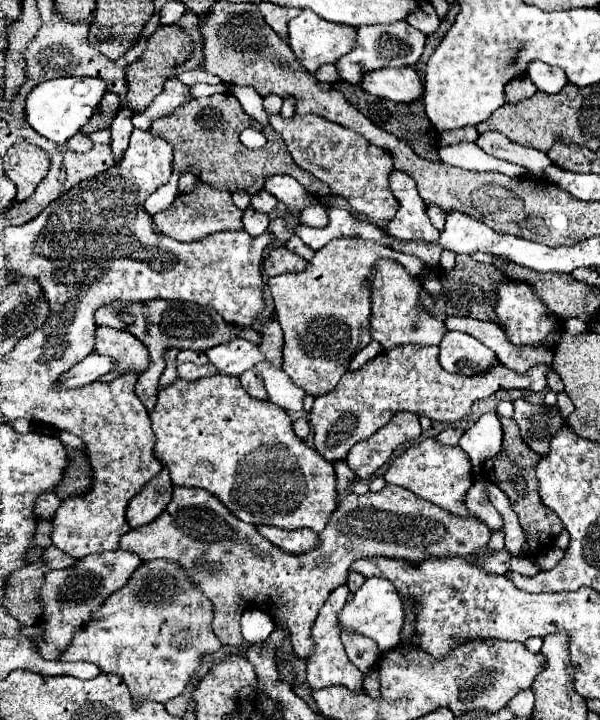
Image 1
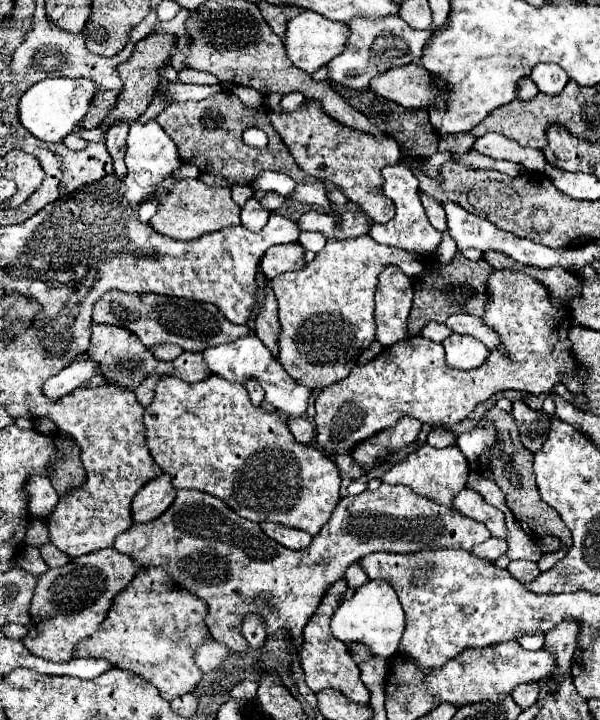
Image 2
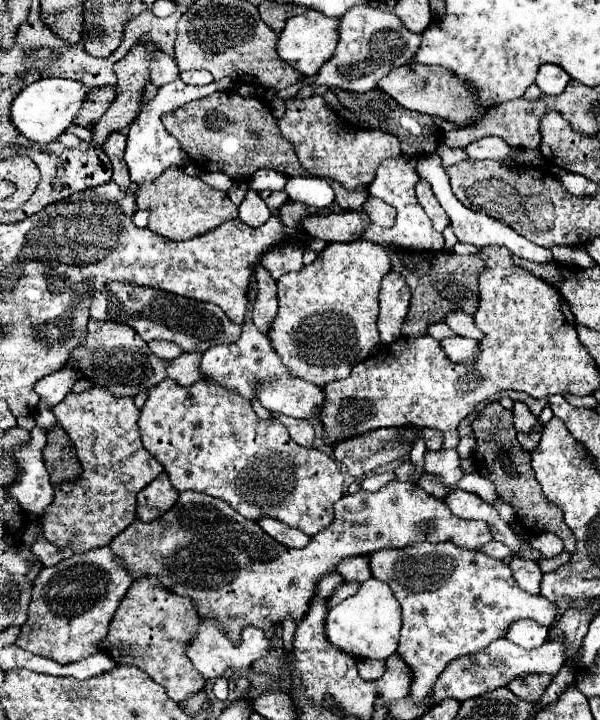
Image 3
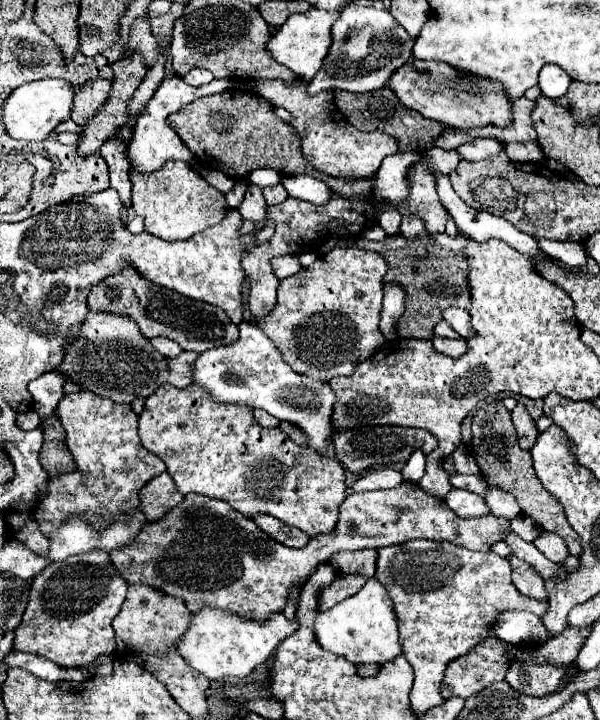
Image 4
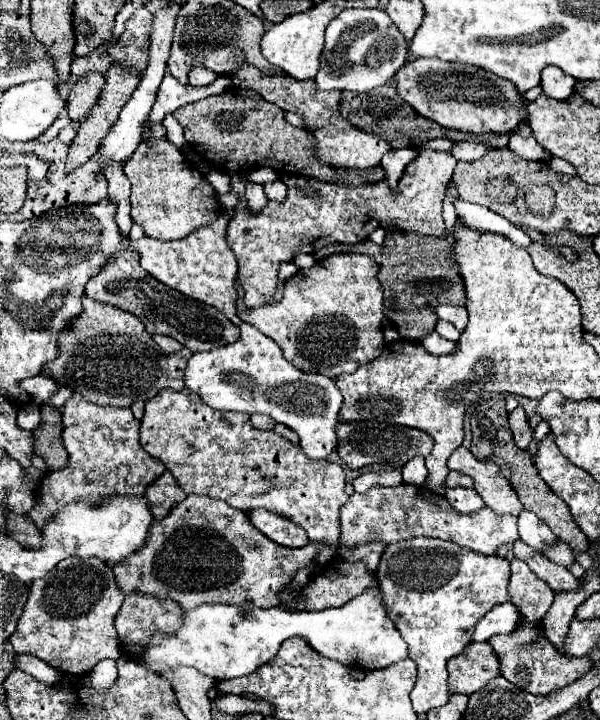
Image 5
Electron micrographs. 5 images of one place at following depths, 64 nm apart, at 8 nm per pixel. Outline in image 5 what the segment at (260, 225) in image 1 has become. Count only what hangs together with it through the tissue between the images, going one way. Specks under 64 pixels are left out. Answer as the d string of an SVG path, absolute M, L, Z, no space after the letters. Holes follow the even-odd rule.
M256 182L246 184L246 198L248 198L248 204L252 206L254 212L258 212L268 202L268 198L264 194L264 186L260 186Z

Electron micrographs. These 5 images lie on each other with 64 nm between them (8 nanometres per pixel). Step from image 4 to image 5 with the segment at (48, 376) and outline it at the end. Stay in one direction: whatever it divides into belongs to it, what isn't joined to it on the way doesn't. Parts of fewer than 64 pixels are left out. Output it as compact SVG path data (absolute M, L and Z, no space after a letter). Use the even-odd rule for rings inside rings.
M42 374L30 376L30 378L22 380L18 386L24 388L28 394L32 394L38 404L46 404L48 394L54 394L58 388L58 384L54 380L48 380L48 376L42 376Z

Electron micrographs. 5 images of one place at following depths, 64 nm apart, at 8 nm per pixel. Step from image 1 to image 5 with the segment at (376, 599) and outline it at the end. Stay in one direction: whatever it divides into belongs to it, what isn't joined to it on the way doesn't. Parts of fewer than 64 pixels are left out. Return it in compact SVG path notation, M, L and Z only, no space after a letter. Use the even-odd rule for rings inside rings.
M370 588L340 608L308 612L288 612L280 606L256 608L252 602L244 602L240 606L204 604L184 612L182 628L176 634L168 636L164 632L154 632L138 664L158 676L172 672L178 666L192 666L214 680L228 680L252 674L256 668L276 656L284 640L294 636L302 638L324 658L364 672L386 668L408 658L408 644L402 640L400 632L384 612L380 590Z

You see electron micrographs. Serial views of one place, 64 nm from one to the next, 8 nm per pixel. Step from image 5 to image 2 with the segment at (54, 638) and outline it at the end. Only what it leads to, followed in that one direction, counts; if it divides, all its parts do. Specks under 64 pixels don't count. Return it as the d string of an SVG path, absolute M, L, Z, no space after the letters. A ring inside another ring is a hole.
M104 548L90 552L80 558L70 558L68 564L60 568L46 570L36 584L30 624L26 624L26 636L22 636L24 646L50 662L70 662L76 656L76 646L80 640L90 638L112 608L118 592L122 592L136 574L136 564L128 556L116 552L114 548Z

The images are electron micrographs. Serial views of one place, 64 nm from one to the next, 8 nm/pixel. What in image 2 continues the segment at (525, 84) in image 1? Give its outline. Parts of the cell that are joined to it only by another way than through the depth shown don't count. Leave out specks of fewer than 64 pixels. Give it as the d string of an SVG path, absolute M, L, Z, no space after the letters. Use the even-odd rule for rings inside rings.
M528 78L528 80L524 80L524 84L520 84L520 92L518 92L518 98L520 100L530 100L530 98L534 98L538 94L538 88L536 88L536 84Z

